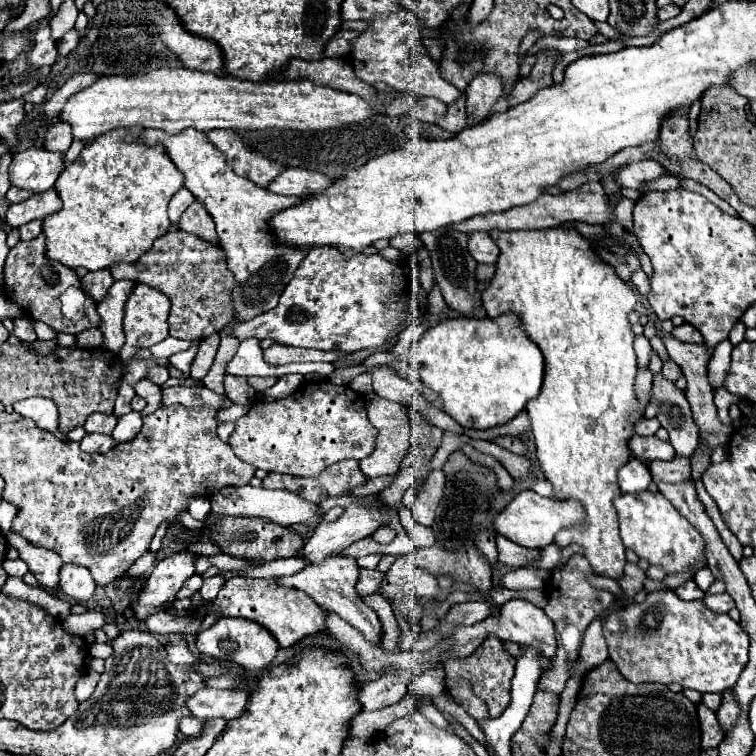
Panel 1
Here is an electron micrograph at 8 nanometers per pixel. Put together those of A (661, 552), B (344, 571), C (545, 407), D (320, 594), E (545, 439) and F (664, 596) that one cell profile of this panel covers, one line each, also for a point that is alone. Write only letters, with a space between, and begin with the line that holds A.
A
B D
C E
F

